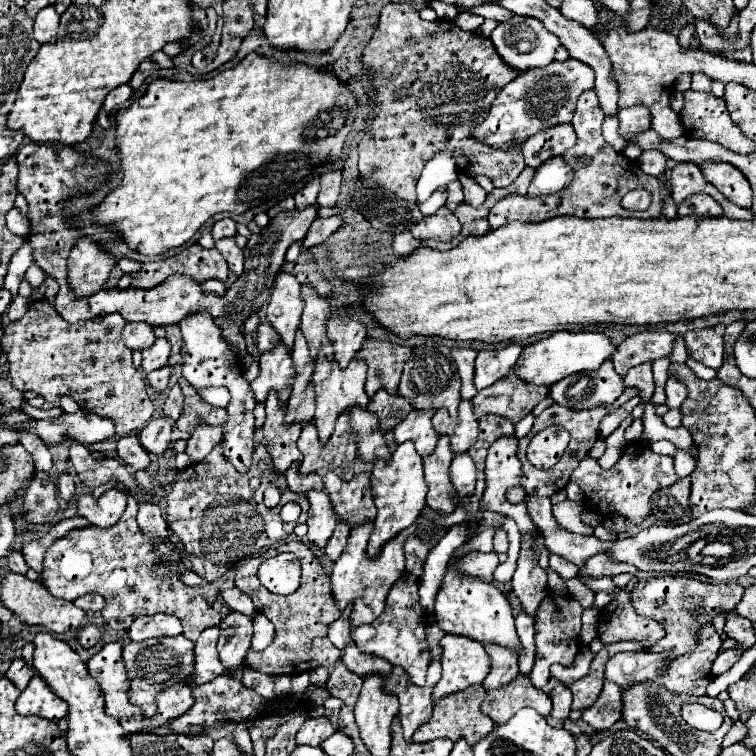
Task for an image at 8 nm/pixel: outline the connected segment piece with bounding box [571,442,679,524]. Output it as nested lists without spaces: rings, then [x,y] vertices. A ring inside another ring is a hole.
[[[633,442],[633,444],[625,446],[623,456],[609,470],[601,468],[591,456],[587,455],[579,463],[577,470],[573,472],[571,480],[575,480],[579,484],[583,496],[587,500],[587,506],[591,506],[593,512],[597,512],[601,516],[617,514],[617,516],[631,520],[633,524],[641,524],[645,518],[651,516],[651,496],[657,490],[675,484],[679,480],[679,476],[673,470],[671,456],[659,456],[649,446]]]

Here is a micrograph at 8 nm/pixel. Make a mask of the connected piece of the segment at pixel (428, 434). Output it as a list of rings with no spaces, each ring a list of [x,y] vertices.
[[[415,410],[409,412],[409,416],[393,430],[395,444],[403,444],[411,440],[415,442],[415,450],[419,456],[433,454],[439,434],[431,426],[431,416],[433,412],[415,412]]]

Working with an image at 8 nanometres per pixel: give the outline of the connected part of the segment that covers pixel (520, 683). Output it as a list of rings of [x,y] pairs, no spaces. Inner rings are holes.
[[[517,676],[515,682],[507,684],[507,688],[487,692],[481,712],[489,716],[495,724],[505,724],[517,710],[535,708],[541,716],[551,714],[551,698],[537,688],[531,688],[527,676]]]

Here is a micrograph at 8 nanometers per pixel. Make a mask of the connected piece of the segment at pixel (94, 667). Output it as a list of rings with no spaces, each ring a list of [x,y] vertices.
[[[113,642],[105,644],[89,662],[89,674],[99,682],[107,714],[119,718],[121,726],[127,734],[143,732],[143,710],[129,702],[129,686],[131,678],[127,676],[127,668],[123,664],[123,644]]]

